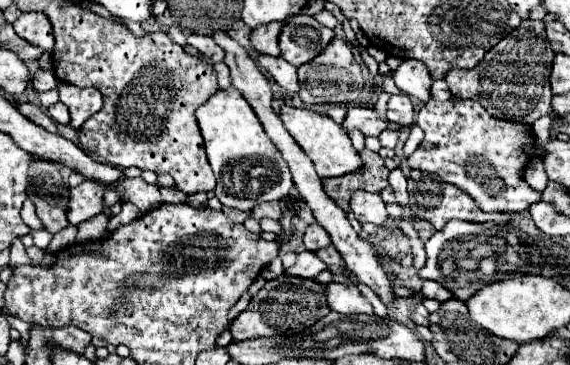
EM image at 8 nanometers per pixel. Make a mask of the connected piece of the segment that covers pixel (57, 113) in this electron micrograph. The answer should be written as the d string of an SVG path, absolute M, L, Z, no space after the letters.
M54 103L48 107L48 115L52 121L56 123L70 123L70 113L68 113L68 107L64 107L64 103Z

